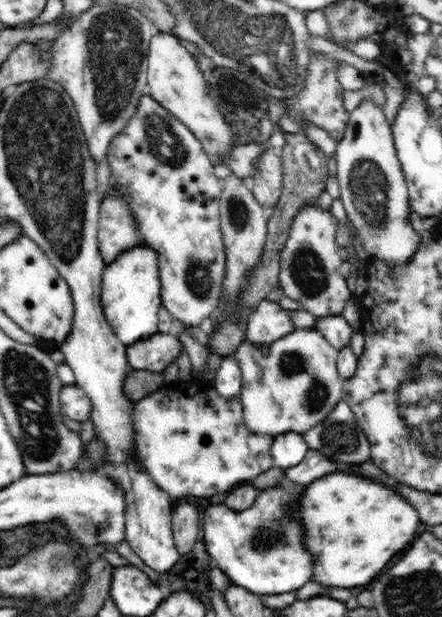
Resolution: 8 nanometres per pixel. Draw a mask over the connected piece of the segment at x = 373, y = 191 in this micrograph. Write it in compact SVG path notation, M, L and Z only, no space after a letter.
M364 99L349 112L349 122L343 138L336 144L334 157L337 160L340 199L368 259L384 260L388 268L411 260L419 250L421 235L410 222L407 182L396 156L391 124L384 109Z

